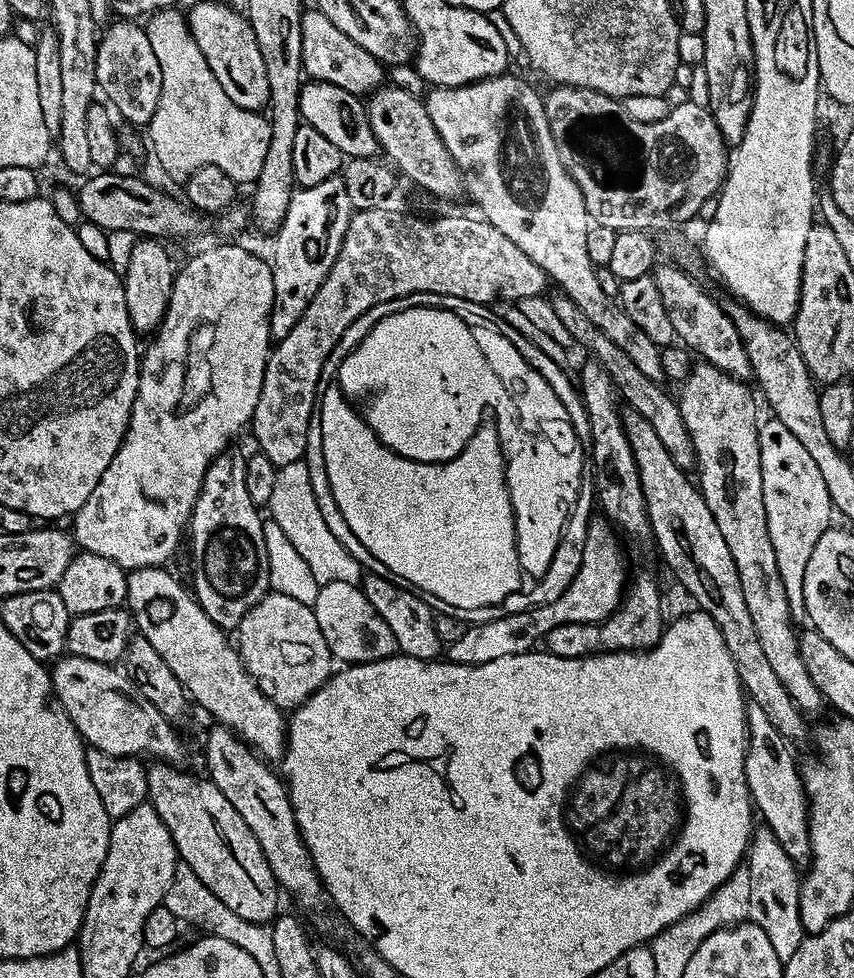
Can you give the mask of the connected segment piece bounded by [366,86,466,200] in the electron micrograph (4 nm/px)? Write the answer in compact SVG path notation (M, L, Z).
M384 86L371 93L366 107L379 149L385 152L383 155L391 161L403 179L405 176L406 179L413 180L418 187L425 188L430 195L437 196L440 200L456 200L460 195L465 195L460 168L454 162L450 150L446 150L423 99L404 89Z

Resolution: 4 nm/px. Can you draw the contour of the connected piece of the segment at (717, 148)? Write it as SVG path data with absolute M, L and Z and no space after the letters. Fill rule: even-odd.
M556 86L553 89L549 96L543 97L550 134L554 134L562 166L566 166L578 190L582 190L592 224L610 226L610 230L616 233L626 230L643 232L684 224L694 219L703 210L704 203L708 199L711 201L723 189L729 172L730 148L718 130L715 115L705 105L676 104L661 121L638 122L630 118L623 103L615 96L589 88Z

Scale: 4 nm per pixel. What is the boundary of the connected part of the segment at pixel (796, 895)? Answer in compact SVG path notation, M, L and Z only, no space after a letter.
M765 824L753 829L752 839L746 853L746 867L750 874L750 910L751 923L764 930L778 954L780 960L786 961L798 950L805 938L801 926L800 914L800 874L796 872L795 861L789 858L777 836Z

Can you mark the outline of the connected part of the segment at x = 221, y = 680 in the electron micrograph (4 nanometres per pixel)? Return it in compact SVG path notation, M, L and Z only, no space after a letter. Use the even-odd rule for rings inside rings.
M164 566L133 568L128 572L127 611L135 631L158 650L166 666L174 670L174 678L213 716L217 725L231 728L245 744L261 757L283 757L286 747L286 716L274 702L262 694L244 669L240 653L227 640L225 629L219 628L202 610L195 595L188 592L168 573Z

